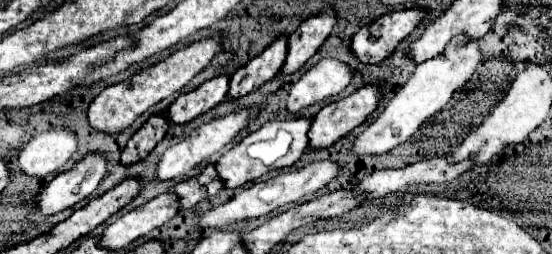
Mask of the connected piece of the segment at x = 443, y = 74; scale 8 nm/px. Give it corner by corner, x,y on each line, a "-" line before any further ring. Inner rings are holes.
460,36
460,40
452,40
448,48
444,50
444,56
436,56
436,60
426,60
424,64
418,64
410,80
400,88
400,92
390,100
390,104
380,112
374,122
356,138
354,152
358,156
362,154
382,154
398,144
404,144
408,138
414,136
414,132
436,112
444,110
450,102
452,94
458,92
456,86
464,86
472,78
472,70
482,64
482,52
480,52
480,40
468,40
468,36

